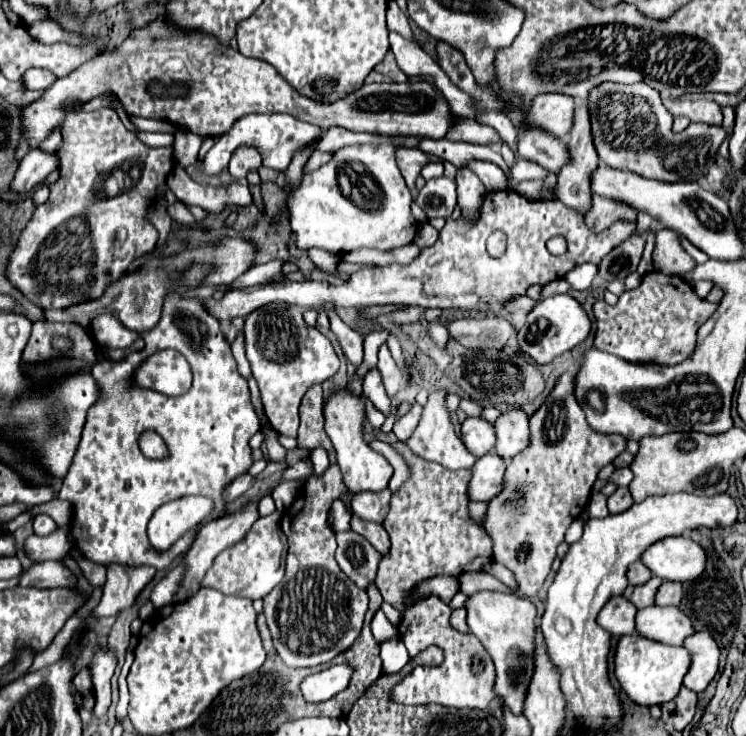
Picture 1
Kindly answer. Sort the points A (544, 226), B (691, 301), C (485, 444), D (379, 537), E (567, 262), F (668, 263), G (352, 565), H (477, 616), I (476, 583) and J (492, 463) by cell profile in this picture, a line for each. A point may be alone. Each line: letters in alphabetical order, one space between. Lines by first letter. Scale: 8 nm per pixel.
A E
B
C
D
F
G
H
I
J

